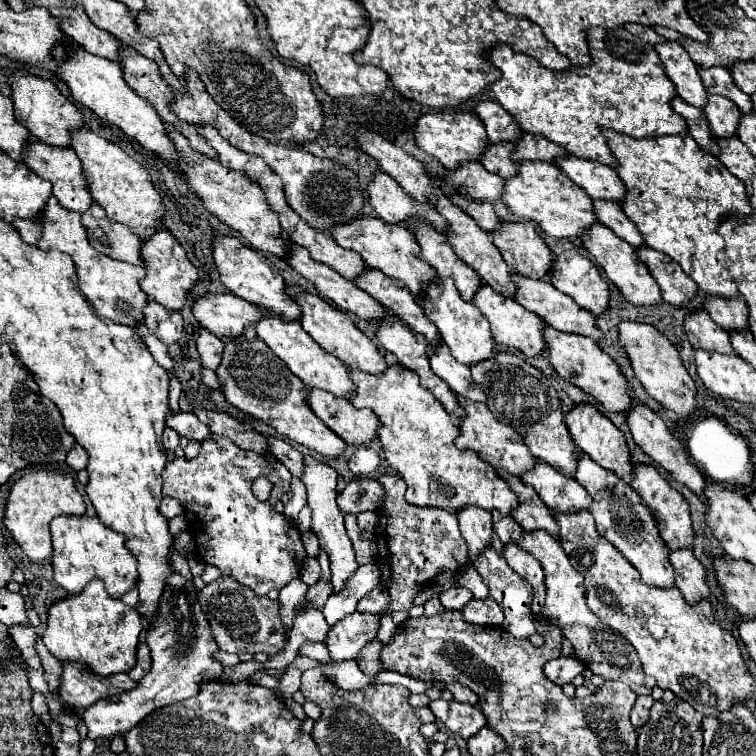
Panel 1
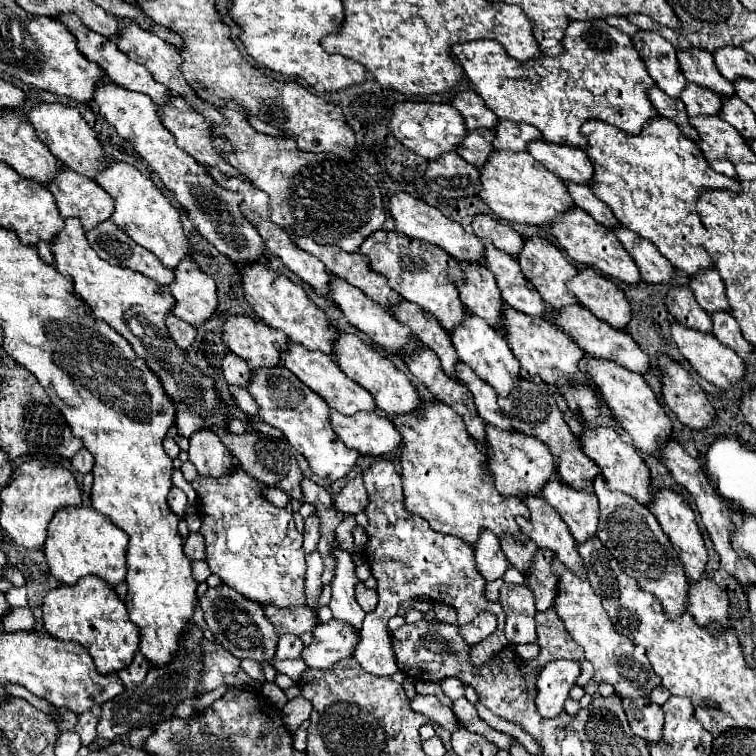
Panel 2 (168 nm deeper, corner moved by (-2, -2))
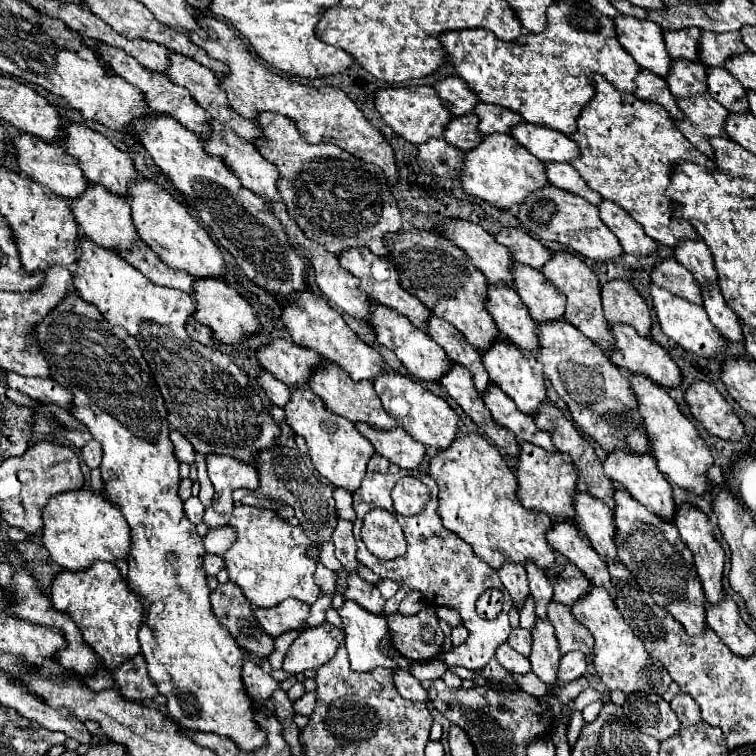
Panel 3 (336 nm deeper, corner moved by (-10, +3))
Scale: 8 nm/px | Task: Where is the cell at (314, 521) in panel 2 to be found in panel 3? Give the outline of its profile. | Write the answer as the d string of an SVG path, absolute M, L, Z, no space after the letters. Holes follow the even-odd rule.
M319 564L315 572L315 584L319 586L321 594L331 594L335 590L335 574L329 568L325 568L323 564Z

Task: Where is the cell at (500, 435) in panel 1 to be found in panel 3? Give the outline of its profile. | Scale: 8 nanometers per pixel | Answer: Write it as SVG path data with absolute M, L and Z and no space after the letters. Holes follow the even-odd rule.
M521 442L521 454L517 458L515 476L519 480L517 496L527 510L543 512L543 514L549 514L549 516L561 518L561 520L575 520L573 502L575 502L575 494L577 494L579 470L575 468L571 456L561 454L561 452L549 454L549 452L543 452L541 448L535 448L533 444Z

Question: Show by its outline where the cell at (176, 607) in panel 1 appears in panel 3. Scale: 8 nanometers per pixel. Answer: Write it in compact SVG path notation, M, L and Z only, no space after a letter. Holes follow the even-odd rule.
M245 660L245 668L243 668L243 684L247 688L247 694L253 702L261 702L271 698L271 694L281 688L281 684L271 676L265 674L261 670L261 666L251 664L249 660Z

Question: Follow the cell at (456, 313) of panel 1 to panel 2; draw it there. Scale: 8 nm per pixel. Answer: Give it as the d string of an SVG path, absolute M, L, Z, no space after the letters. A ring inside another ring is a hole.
M467 311L465 319L461 321L459 327L455 327L451 333L449 333L451 341L453 341L453 347L457 351L457 357L469 365L477 377L481 377L483 381L487 381L501 397L505 397L513 385L515 385L515 379L519 377L519 371L521 371L521 365L519 361L513 357L511 349L507 347L507 341L503 339L501 333L495 333L495 329L491 325L487 325L483 319L475 317L473 313Z

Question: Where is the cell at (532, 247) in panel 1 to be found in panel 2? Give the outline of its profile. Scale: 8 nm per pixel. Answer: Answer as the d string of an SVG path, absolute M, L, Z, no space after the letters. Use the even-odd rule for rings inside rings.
M527 237L525 245L517 257L517 263L523 271L523 275L533 283L533 287L539 291L539 295L543 297L545 303L553 305L555 309L561 309L569 303L575 303L577 299L571 295L571 291L567 289L567 281L571 277L575 277L577 267L571 265L565 255L561 253L561 249L557 249L553 243L549 243L545 237Z

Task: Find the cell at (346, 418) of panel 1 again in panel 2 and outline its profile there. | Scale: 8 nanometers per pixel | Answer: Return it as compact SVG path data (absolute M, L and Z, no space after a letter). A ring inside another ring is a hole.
M329 411L329 421L339 439L349 447L359 451L359 455L387 455L399 447L401 435L387 419L387 415L359 411L355 415L343 415Z

